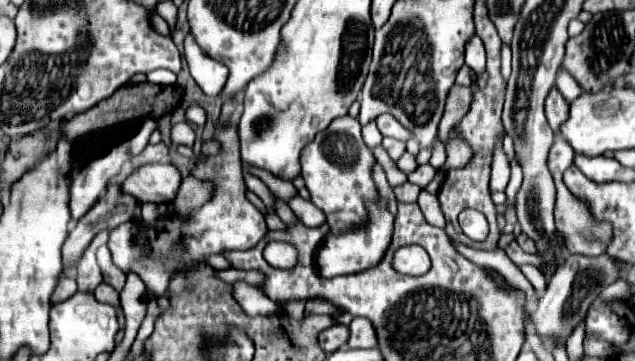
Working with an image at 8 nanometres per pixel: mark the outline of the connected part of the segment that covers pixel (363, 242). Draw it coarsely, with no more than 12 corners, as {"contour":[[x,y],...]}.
{"contour":[[382,198],[364,230],[327,234],[320,276],[364,272],[390,246],[394,218]]}

